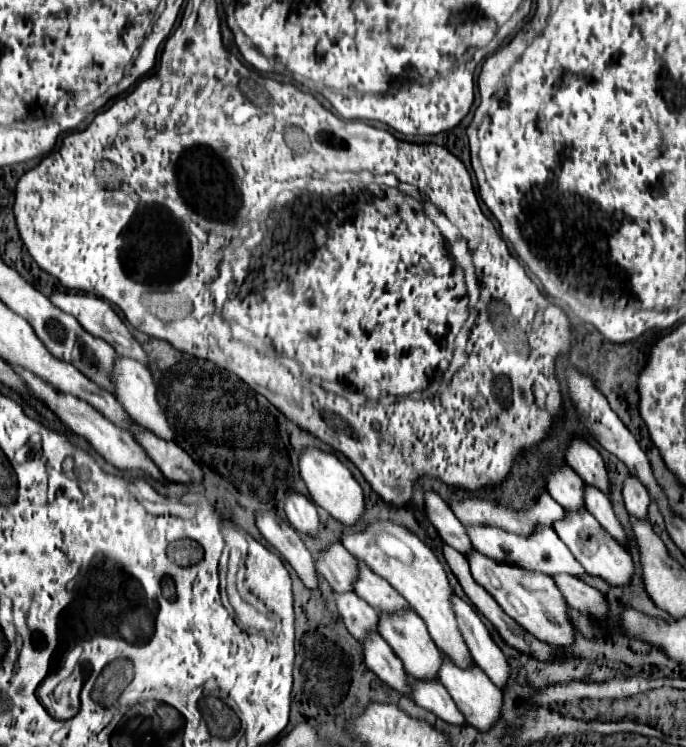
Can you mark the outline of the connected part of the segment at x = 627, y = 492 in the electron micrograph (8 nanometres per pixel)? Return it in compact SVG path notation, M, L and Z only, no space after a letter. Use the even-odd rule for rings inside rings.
M627 475L625 483L623 483L623 499L625 499L625 507L631 515L639 515L643 519L647 519L647 507L649 507L649 491L647 487L635 477L635 475Z

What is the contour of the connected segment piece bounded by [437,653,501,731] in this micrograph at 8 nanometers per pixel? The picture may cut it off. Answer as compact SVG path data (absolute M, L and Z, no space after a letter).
M441 653L441 669L439 669L437 679L445 685L457 709L465 715L465 721L471 723L475 729L487 731L497 721L499 711L501 711L501 689L495 687L491 679L477 665L471 665L469 669L461 669L455 661L451 661L449 655Z

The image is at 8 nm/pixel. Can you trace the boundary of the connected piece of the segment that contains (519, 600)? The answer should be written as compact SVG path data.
M477 549L467 551L467 561L471 565L471 573L479 585L483 585L495 601L503 607L503 611L513 617L519 625L523 625L529 633L533 633L539 641L545 641L549 645L561 645L567 647L573 639L573 627L567 617L567 603L563 601L563 595L559 593L555 581L539 571L527 571L517 565L507 565L501 561L495 561Z

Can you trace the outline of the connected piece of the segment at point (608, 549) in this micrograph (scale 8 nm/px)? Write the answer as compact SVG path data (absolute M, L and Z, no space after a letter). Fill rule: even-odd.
M565 509L565 517L561 521L553 523L555 533L559 539L569 547L569 551L575 555L575 559L583 565L583 569L591 575L603 577L611 585L627 585L633 575L633 561L631 555L619 545L601 525L595 521L595 517L587 509Z

